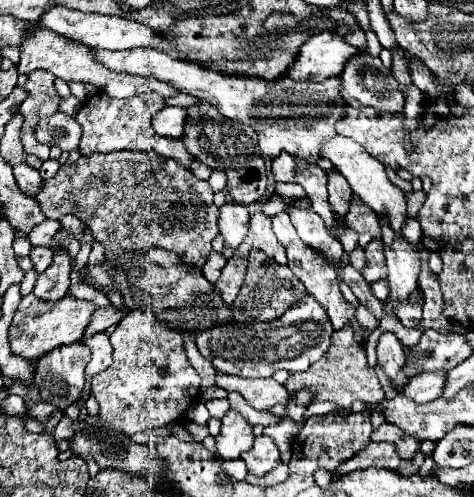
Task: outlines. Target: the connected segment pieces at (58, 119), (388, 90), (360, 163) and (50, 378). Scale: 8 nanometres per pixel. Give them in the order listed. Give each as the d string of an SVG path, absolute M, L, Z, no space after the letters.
M55 113L39 123L39 129L35 129L39 141L47 145L59 145L63 151L79 149L81 141L81 125L75 117L69 117L65 113Z
M367 53L353 57L345 65L339 79L343 83L341 97L349 105L353 105L353 107L375 107L375 109L385 111L385 113L401 113L403 111L403 93L399 91L399 83L391 75L391 71L387 67L383 67L379 57L371 57Z
M333 137L331 141L327 141L325 149L323 149L323 157L327 157L339 169L339 173L349 181L353 193L363 203L367 203L377 213L385 211L387 217L391 217L391 227L395 231L401 231L405 215L407 215L405 213L405 205L407 205L405 203L405 195L403 195L403 191L397 185L393 185L389 181L389 177L387 177L381 161L375 161L375 157L367 155L367 151L359 143L347 139L347 137Z
M75 343L75 345L59 345L55 349L51 349L51 353L45 353L39 361L37 361L37 369L35 369L35 383L39 385L41 397L45 401L51 401L55 405L59 405L63 411L77 403L79 393L85 387L85 367L91 361L91 351L85 343Z

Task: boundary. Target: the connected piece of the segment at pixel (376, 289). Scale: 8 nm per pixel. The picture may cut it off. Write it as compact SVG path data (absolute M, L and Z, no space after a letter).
M379 279L379 281L371 283L371 291L379 301L385 301L389 297L389 285L387 285L385 279Z

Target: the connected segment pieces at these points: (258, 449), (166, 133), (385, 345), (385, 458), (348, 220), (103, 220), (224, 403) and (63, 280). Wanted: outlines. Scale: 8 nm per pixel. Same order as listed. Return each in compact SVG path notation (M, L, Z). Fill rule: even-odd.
M261 435L261 437L255 437L253 449L243 453L241 459L247 463L247 469L253 475L261 477L279 465L279 449L271 437Z
M167 105L153 117L153 127L163 137L183 137L185 121L187 121L187 109L183 107L171 107Z
M383 333L377 343L377 365L387 375L391 387L401 393L403 387L409 383L409 377L403 373L405 353L401 341L393 333Z
M369 443L363 453L357 453L351 457L351 461L345 461L339 465L335 473L351 473L355 469L367 469L367 467L379 467L379 469L397 469L399 455L395 443Z
M353 197L351 203L359 205L359 211L349 211L345 217L345 225L349 225L355 231L371 231L375 237L379 237L377 215L367 205L363 205L357 197Z
M145 151L93 153L81 155L75 163L63 163L55 177L43 181L43 187L35 195L35 201L41 205L47 219L61 219L63 215L79 217L89 227L93 237L105 247L105 257L109 261L119 259L123 253L161 247L175 253L181 261L203 269L211 253L211 241L219 235L219 209L213 203L213 191L209 183L197 179L177 161L159 161L157 157L153 157L153 153Z
M213 399L207 403L207 409L209 409L211 417L222 419L229 410L229 401L227 399Z
M55 253L51 267L39 275L33 293L43 301L63 299L69 289L69 273L71 273L69 253Z

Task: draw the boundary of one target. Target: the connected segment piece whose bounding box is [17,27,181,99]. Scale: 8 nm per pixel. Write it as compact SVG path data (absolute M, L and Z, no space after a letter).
M33 29L31 33L27 33L21 41L21 61L17 65L17 71L19 73L29 73L33 69L45 69L45 71L51 71L55 77L63 79L65 83L91 83L95 85L97 89L105 91L107 95L111 97L117 97L117 99L129 99L133 95L139 95L139 93L149 93L149 91L155 91L157 95L161 95L163 99L169 99L169 97L175 97L177 93L181 93L177 87L169 85L169 83L163 83L155 77L141 77L141 75L129 75L129 73L115 73L111 69L107 69L103 63L95 61L95 55L91 51L91 47L83 45L83 43L77 43L77 41L69 41L67 37L61 37L57 35L55 31L51 29Z

